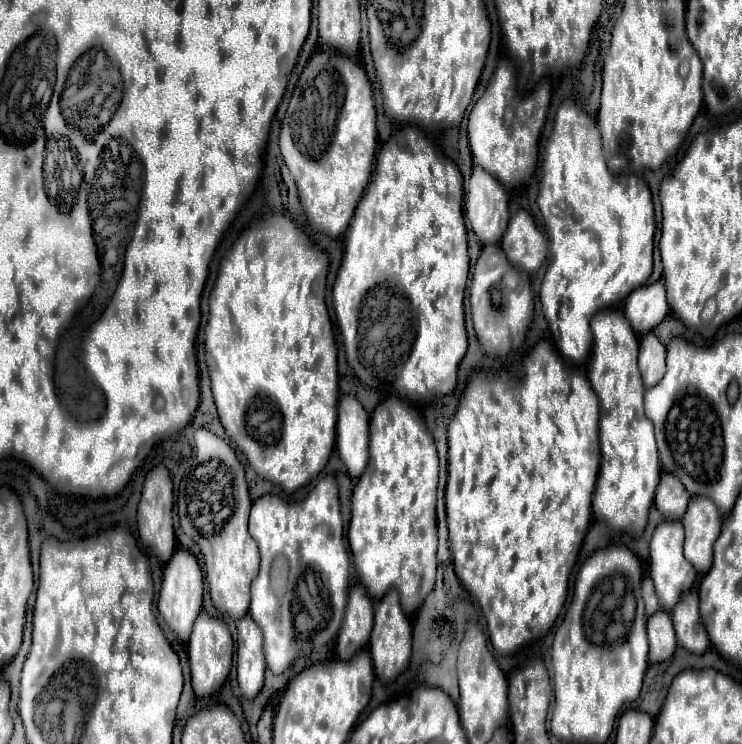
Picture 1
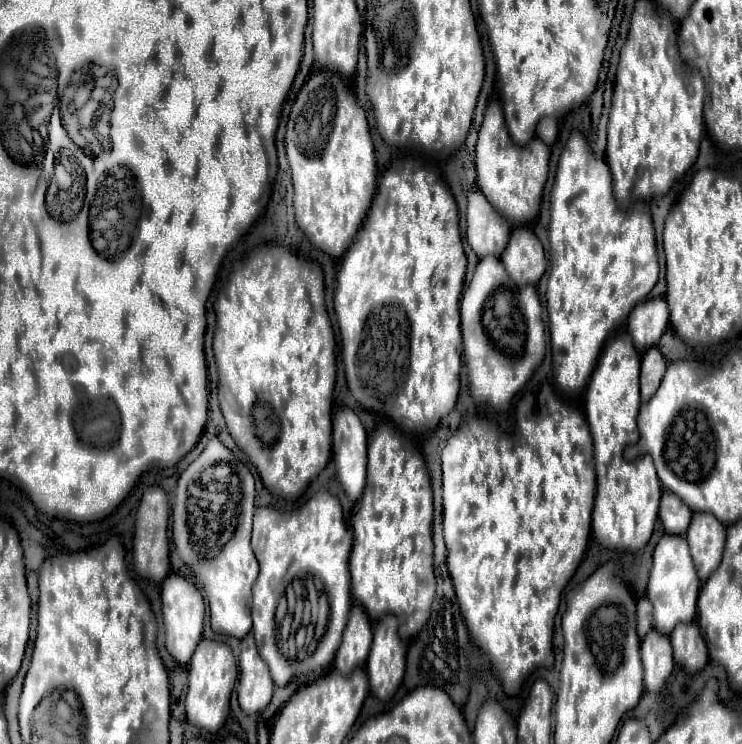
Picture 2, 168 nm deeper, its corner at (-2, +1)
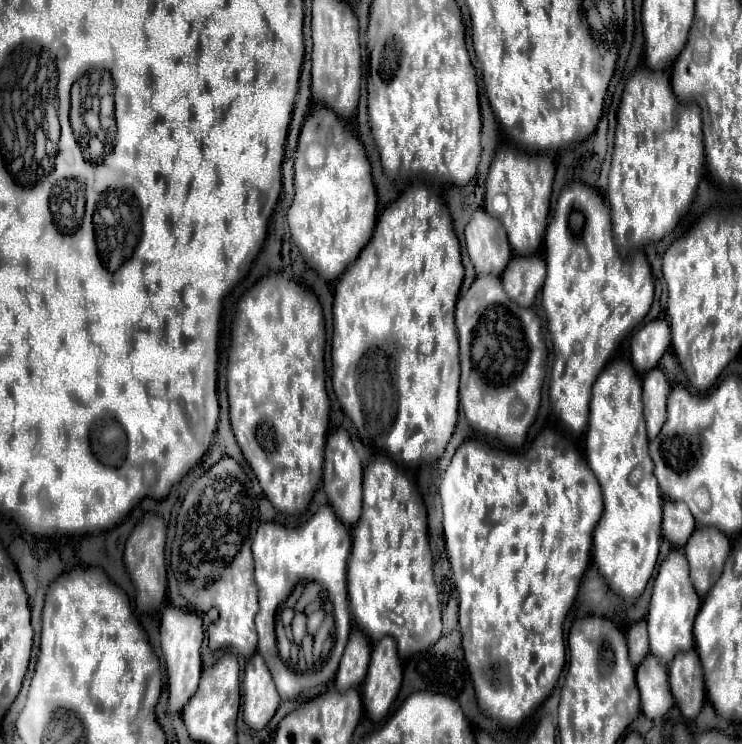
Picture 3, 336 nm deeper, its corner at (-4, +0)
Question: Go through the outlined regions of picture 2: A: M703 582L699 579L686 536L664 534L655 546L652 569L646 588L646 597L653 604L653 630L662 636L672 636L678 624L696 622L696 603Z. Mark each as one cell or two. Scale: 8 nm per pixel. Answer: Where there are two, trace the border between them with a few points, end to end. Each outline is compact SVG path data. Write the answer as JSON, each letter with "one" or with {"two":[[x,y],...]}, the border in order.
{"A":"one"}

